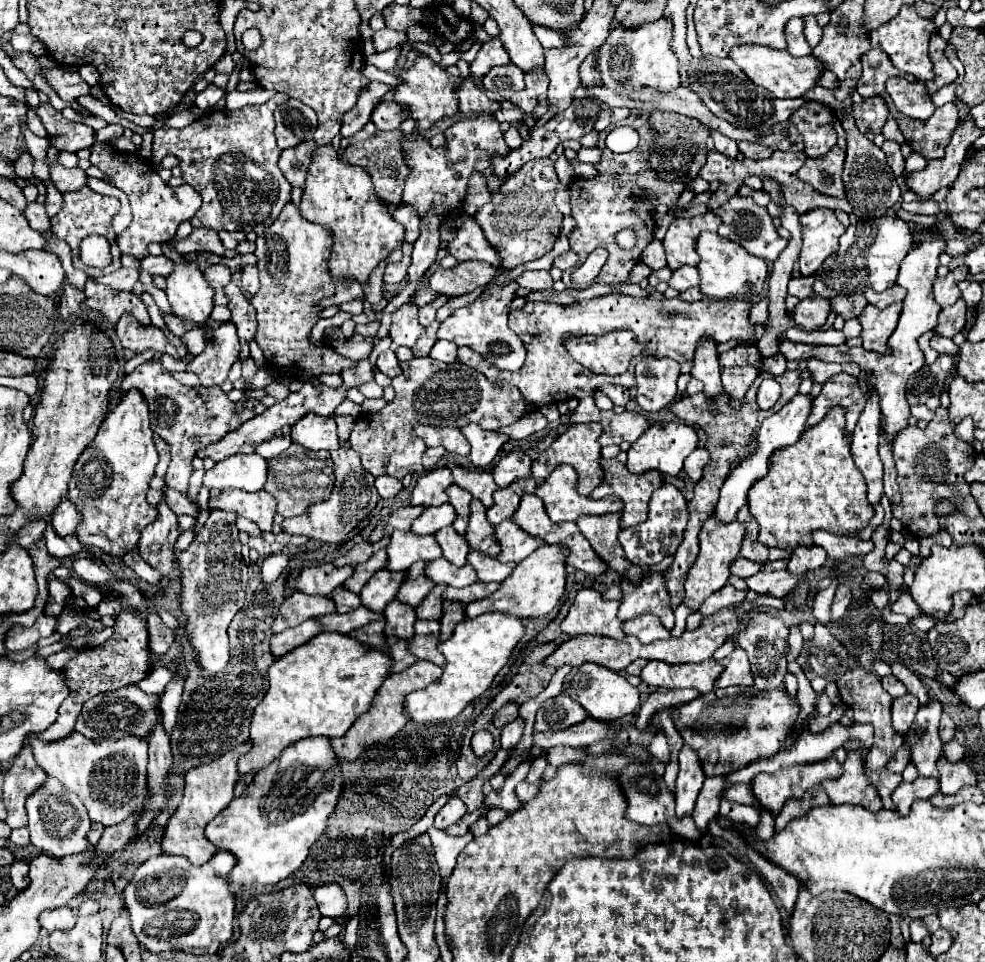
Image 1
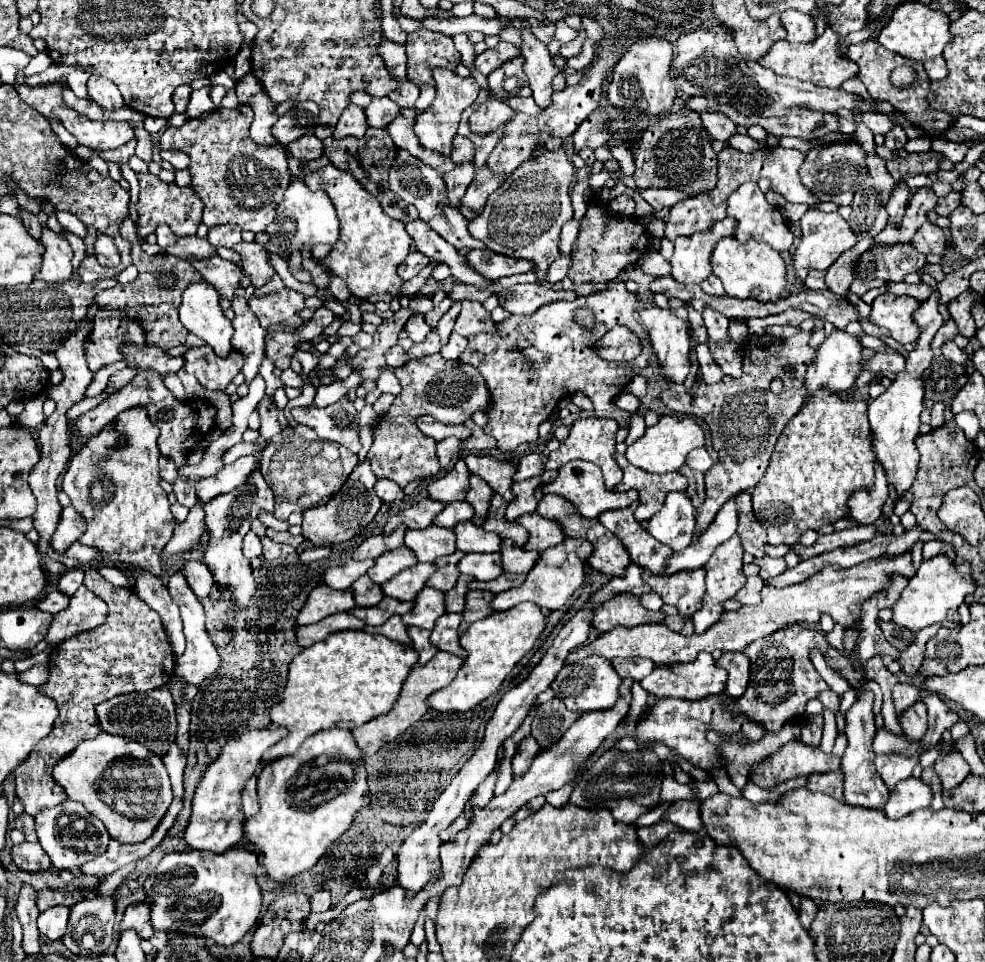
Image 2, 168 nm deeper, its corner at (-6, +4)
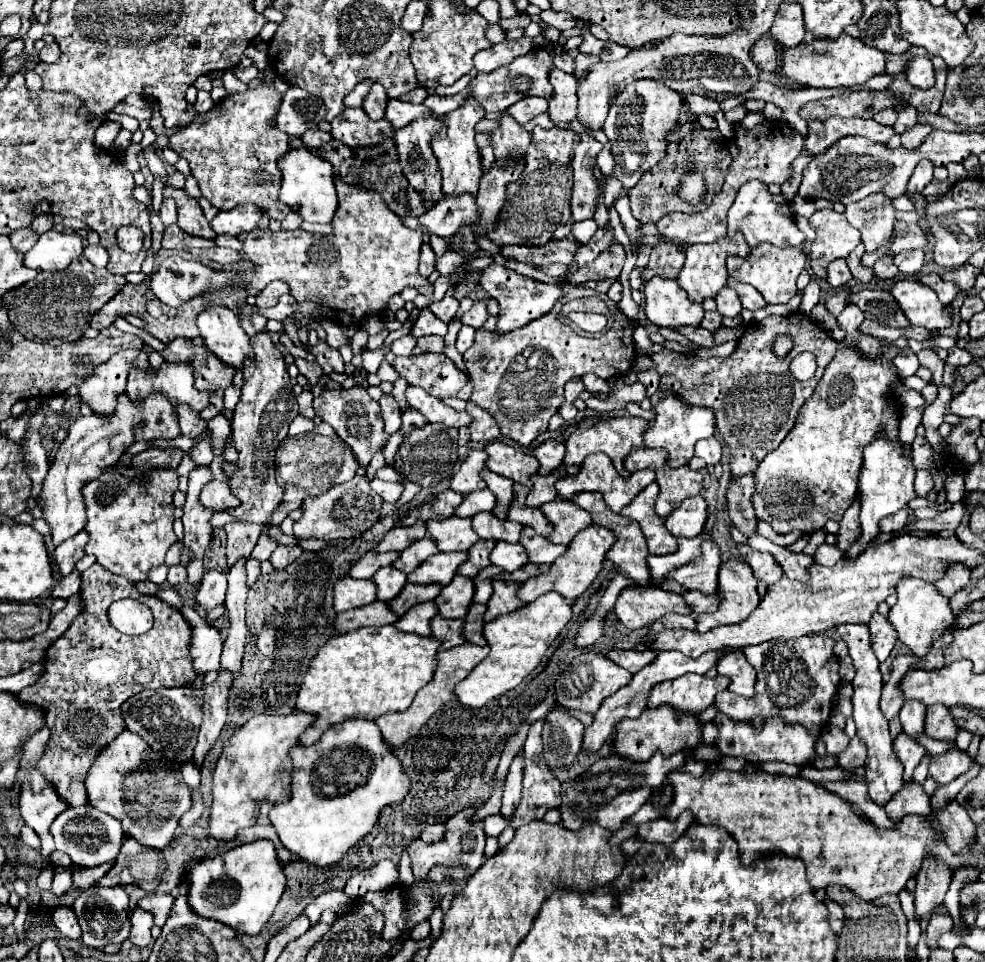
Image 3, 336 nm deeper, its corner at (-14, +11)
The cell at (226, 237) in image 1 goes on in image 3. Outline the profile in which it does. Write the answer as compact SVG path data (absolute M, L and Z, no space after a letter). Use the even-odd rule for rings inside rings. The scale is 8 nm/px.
M245 204L245 206L237 206L233 210L219 212L211 220L211 228L217 234L239 236L239 234L255 228L259 224L259 220L261 220L261 210L255 204Z

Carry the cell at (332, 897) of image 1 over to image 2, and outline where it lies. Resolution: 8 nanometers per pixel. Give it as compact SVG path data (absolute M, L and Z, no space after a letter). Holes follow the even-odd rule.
M321 889L315 895L311 895L311 911L313 913L325 913L331 907L331 891Z

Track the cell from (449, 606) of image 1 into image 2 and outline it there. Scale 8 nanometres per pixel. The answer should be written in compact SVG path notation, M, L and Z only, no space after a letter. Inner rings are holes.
M467 591L465 595L465 611L463 611L463 621L461 621L461 629L467 629L471 623L485 619L487 615L491 615L491 603L493 595L489 591Z

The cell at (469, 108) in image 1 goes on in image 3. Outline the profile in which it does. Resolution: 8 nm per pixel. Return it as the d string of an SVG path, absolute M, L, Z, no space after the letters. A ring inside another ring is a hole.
M503 114L499 130L493 130L491 136L495 148L495 164L499 168L507 166L513 160L525 160L527 148L531 144L531 134L523 130L523 126L515 122L515 118Z

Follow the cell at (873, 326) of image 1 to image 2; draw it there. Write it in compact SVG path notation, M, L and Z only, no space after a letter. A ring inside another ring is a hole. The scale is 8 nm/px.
M891 293L879 295L871 305L869 323L883 327L889 335L899 343L915 343L915 323L911 323L911 313L919 307L917 299L911 297L895 297Z

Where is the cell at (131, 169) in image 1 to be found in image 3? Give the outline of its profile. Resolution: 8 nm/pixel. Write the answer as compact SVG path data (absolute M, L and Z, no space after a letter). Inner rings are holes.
M167 186L163 190L165 196L173 196L175 202L177 202L177 224L179 228L183 228L183 232L191 234L191 236L199 236L199 238L207 238L207 240L213 240L217 234L209 228L209 222L205 220L203 216L203 210L199 206L199 202L195 198L189 198L185 194L185 190L177 190L177 188L171 188Z

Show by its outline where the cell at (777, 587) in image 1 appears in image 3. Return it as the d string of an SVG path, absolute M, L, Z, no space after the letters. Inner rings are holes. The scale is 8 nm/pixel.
M963 502L953 504L951 508L947 508L945 512L941 512L939 516L935 516L933 520L917 520L905 526L903 532L911 532L911 530L927 530L927 532L941 532L941 530L957 530L957 526L961 524L963 516L967 512L967 506Z

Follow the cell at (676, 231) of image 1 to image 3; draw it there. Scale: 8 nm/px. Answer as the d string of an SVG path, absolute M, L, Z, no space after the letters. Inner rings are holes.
M737 236L737 240L729 240L729 238L723 238L715 244L699 244L699 246L689 246L687 248L687 258L685 258L685 264L679 272L679 286L691 296L693 302L701 304L705 298L715 298L719 290L723 290L727 286L727 268L725 268L725 260L729 256L741 256L741 258L747 258L749 254L749 248L747 248L747 242L743 240L743 236Z

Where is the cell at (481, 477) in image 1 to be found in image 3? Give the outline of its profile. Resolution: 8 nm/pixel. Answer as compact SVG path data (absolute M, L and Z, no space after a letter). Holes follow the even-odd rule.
M489 442L485 452L489 454L487 468L513 482L531 486L531 476L537 472L539 462L535 456L519 452L515 446L505 442Z

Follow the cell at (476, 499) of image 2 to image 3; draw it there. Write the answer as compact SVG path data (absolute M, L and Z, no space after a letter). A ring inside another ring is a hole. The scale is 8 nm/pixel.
M487 468L481 472L481 476L487 482L487 488L491 492L495 492L495 496L497 496L497 506L495 506L493 514L505 520L507 512L511 508L511 502L513 502L513 482L509 478L503 478L503 476L487 470Z

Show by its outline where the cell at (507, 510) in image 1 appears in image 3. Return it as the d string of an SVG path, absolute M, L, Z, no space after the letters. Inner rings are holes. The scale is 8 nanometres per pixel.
M561 468L551 472L551 474L535 474L535 476L531 476L533 486L531 486L531 492L527 496L527 506L533 508L533 506L543 506L547 502L553 502L557 498L555 482L559 478L563 478L563 476L567 476L567 472L561 470Z

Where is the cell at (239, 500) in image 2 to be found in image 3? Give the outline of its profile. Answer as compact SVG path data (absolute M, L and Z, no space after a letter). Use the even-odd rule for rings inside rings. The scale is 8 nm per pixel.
M265 330L259 332L255 338L251 338L251 345L255 352L255 360L247 364L247 368L243 368L245 384L231 422L231 438L239 452L239 458L237 472L229 480L231 492L241 500L241 506L227 512L245 522L263 524L271 516L275 504L279 504L279 500L283 498L283 486L279 486L275 480L275 450L287 438L289 424L299 414L299 408L289 384L283 354L275 348L269 334Z

